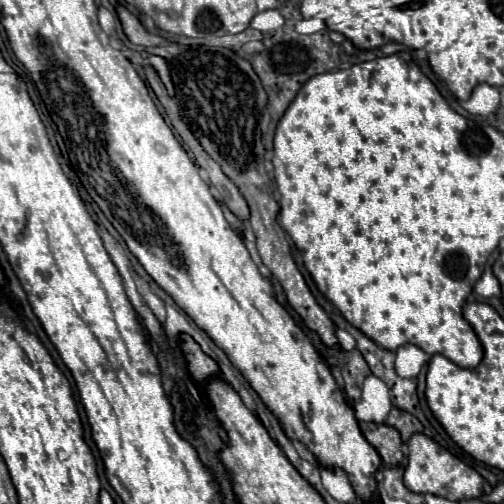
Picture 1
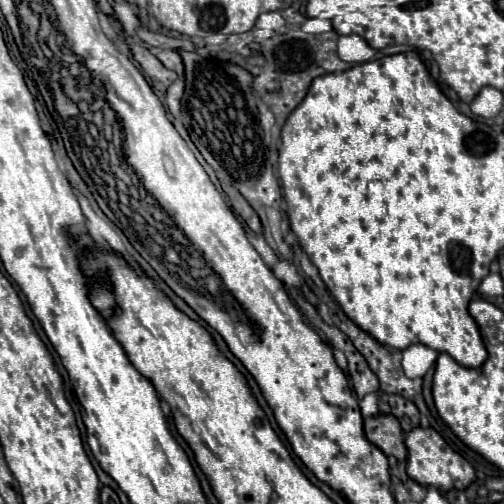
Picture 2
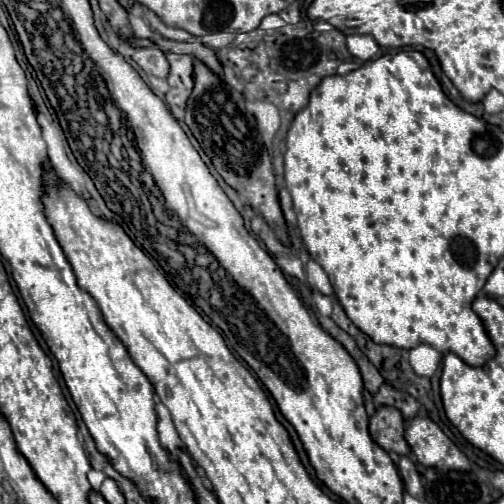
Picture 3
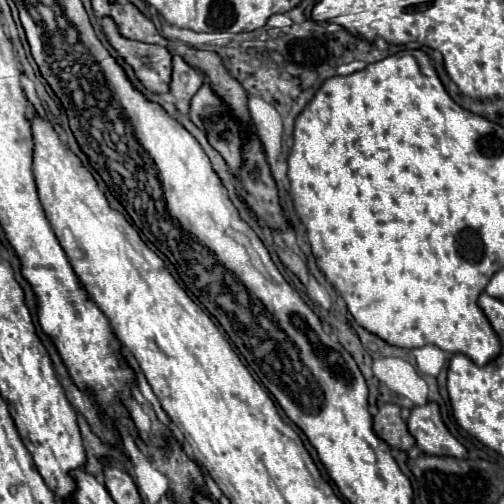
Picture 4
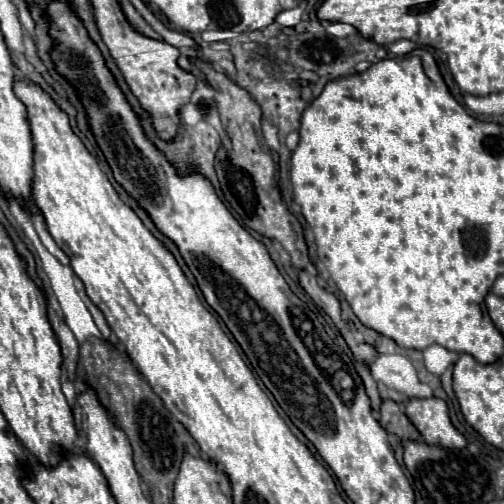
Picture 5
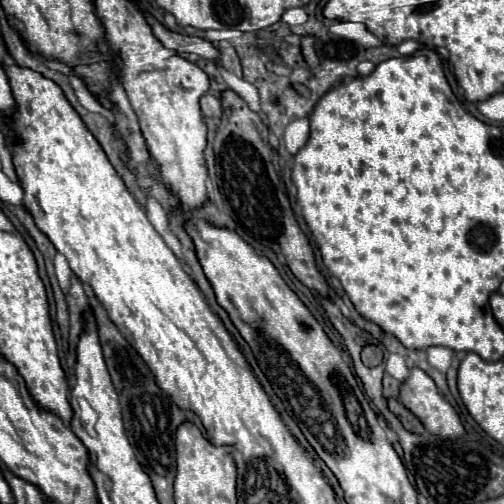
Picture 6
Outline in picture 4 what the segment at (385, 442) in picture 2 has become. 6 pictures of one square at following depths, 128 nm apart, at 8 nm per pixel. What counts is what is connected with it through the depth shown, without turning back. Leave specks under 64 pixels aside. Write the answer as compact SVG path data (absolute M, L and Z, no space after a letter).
M396 404L380 406L378 414L374 416L374 432L390 448L398 448L398 450L408 452L416 444L408 432L406 422L402 420L400 408Z

